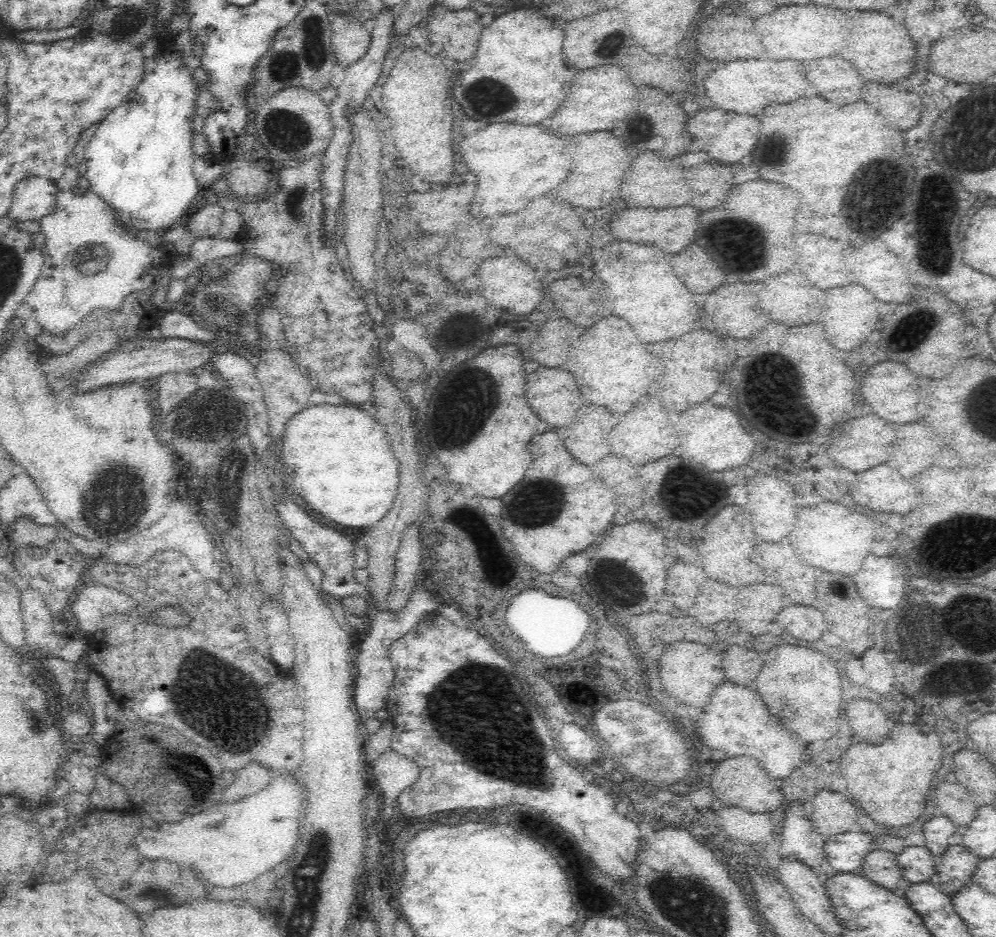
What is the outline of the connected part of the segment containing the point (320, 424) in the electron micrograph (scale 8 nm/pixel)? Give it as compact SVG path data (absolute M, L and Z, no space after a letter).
M346 403L341 404L320 404L320 406L310 406L297 412L294 415L292 420L289 420L287 424L290 424L290 436L286 436L284 432L283 438L286 438L284 442L281 443L282 450L279 450L279 453L282 454L282 458L284 458L284 464L286 464L286 468L290 468L290 470L286 470L286 474L288 474L288 482L286 484L290 484L292 486L292 490L298 494L298 496L302 496L304 498L304 502L308 502L310 506L312 506L312 510L316 510L316 512L320 512L320 514L324 514L326 518L330 518L330 520L334 520L334 522L338 522L338 524L344 524L344 526L348 526L348 528L369 528L372 529L372 524L376 524L378 520L382 520L384 518L384 514L388 514L388 510L392 508L392 504L394 502L394 498L396 498L396 492L398 492L398 460L394 458L394 454L392 454L392 448L390 448L390 442L388 442L388 438L386 438L386 434L384 434L384 430L382 430L382 426L372 418L372 416L368 416L366 412L362 412L362 410L356 410L356 408L350 408L350 406L346 406Z

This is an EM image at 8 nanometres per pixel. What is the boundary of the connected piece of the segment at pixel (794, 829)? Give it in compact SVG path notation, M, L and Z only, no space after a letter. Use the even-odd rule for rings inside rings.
M794 804L786 810L781 835L781 853L784 858L798 859L808 869L818 869L826 862L824 846L826 839L813 829L809 810Z

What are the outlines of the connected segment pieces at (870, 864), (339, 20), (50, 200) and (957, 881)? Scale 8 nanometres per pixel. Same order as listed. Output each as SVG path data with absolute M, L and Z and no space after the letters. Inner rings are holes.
M874 850L863 858L860 872L867 880L893 891L903 884L904 877L897 863L897 854Z
M350 14L332 15L331 45L337 58L337 64L342 68L360 60L371 42L369 25L362 24Z
M26 179L20 182L14 190L13 204L10 206L7 217L15 222L38 219L42 213L53 209L61 186L58 183L47 183L36 179Z
M949 846L941 857L933 857L935 874L940 879L941 889L946 894L956 894L966 885L973 884L973 874L978 866L978 857L965 846Z

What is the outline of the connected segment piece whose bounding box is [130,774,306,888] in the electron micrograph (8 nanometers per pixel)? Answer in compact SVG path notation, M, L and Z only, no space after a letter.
M278 774L271 780L258 794L233 804L219 804L214 800L213 805L194 818L162 824L156 832L142 830L130 841L147 859L166 858L183 866L193 866L213 885L227 888L247 884L288 860L298 843L298 818L303 816L306 792L296 778Z

